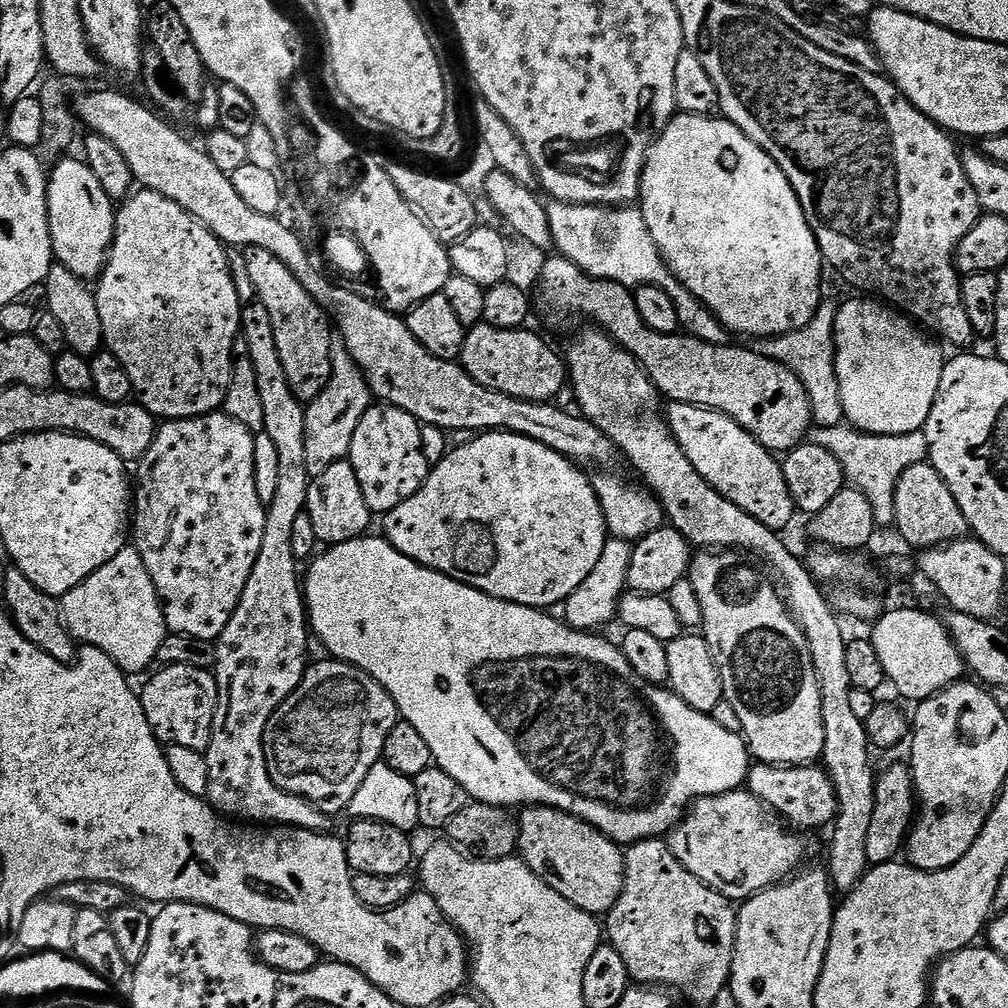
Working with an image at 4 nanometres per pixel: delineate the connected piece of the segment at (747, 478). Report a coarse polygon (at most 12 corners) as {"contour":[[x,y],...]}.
{"contour":[[672,402],[694,470],[777,534],[798,516],[783,463],[734,418]]}

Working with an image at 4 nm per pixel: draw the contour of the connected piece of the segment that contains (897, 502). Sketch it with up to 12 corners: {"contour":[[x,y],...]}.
{"contour":[[915,464],[894,490],[895,531],[915,550],[969,535],[950,486]]}

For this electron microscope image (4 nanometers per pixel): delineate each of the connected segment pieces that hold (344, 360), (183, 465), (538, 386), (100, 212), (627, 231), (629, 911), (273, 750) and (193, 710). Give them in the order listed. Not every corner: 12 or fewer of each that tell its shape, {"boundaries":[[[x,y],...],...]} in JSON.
{"boundaries":[[[332,341],[330,382],[304,409],[306,466],[345,459],[374,397]],[[163,421],[130,536],[169,632],[219,640],[266,506],[256,436]],[[468,328],[458,361],[487,388],[552,402],[566,364],[524,328]],[[83,159],[48,172],[55,263],[92,282],[116,208]],[[547,205],[555,251],[596,280],[624,248],[629,285],[666,290],[687,335],[728,329],[666,266],[636,206]],[[663,839],[627,845],[607,943],[637,985],[712,1004],[737,905]],[[335,658],[274,710],[275,784],[347,809],[398,723],[392,695]],[[170,664],[138,692],[161,745],[207,753],[207,668]]]}

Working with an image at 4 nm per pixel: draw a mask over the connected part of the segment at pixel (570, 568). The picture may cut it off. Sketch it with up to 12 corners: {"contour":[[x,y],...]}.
{"contour":[[473,435],[383,535],[488,596],[563,605],[598,563],[589,473]]}

